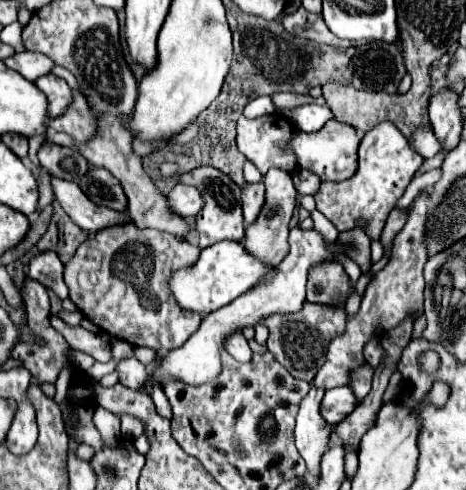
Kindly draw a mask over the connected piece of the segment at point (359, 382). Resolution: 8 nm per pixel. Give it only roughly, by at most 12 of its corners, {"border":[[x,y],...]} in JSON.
{"border":[[363,365],[353,375],[351,389],[357,399],[371,389],[373,367]]}

